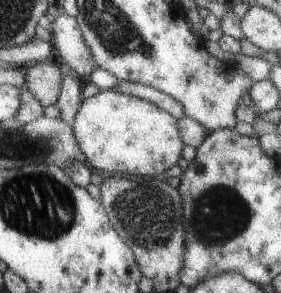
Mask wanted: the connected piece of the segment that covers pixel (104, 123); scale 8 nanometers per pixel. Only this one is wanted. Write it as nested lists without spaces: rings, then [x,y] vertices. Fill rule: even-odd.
[[[102,90],[93,97],[82,99],[72,127],[78,145],[86,156],[86,164],[91,170],[103,176],[162,178],[165,173],[177,167],[182,156],[182,147],[185,145],[181,138],[178,120],[175,117],[151,101],[116,90]]]

